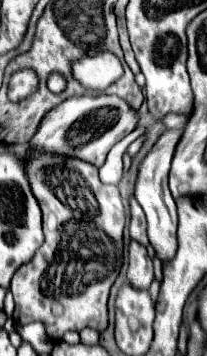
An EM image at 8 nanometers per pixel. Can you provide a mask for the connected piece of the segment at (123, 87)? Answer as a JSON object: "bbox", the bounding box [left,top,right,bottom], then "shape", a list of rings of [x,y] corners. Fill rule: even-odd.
{"bbox":[106,66,144,110],"shape":[[[124,66],[124,74],[122,74],[122,78],[116,80],[112,86],[108,86],[106,92],[124,98],[124,100],[126,100],[128,104],[132,104],[136,110],[140,108],[142,98],[144,98],[144,96],[142,96],[142,90],[140,90],[140,86],[134,82],[134,74],[130,72],[128,66]]]}

